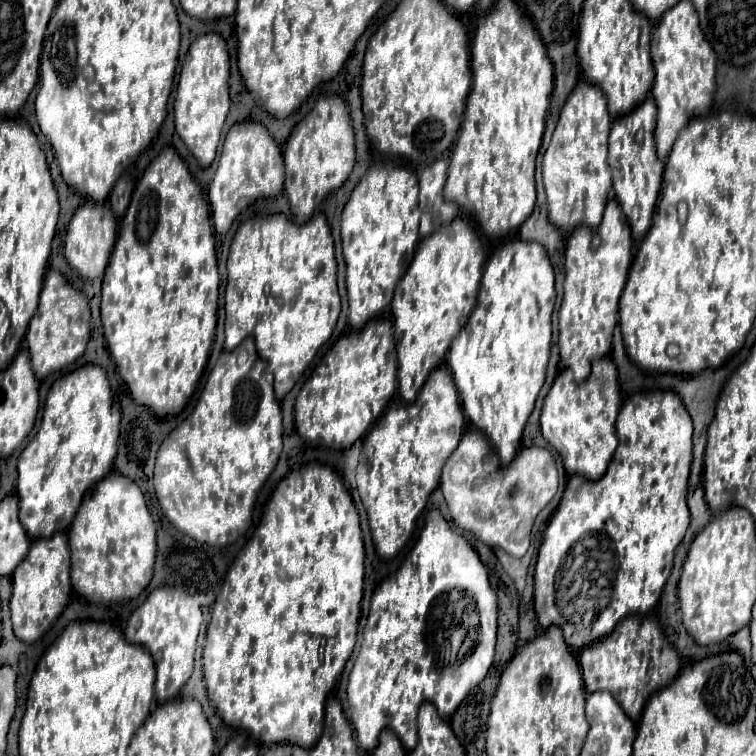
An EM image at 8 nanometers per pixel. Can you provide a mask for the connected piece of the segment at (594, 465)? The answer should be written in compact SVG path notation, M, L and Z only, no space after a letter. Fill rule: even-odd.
M609 356L595 360L591 376L583 386L563 384L563 370L555 378L541 412L541 434L561 454L567 474L579 474L587 480L599 480L617 448L615 418L621 406L617 368Z

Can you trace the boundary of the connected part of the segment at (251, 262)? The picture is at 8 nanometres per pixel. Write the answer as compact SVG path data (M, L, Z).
M283 214L249 218L239 226L233 238L227 272L229 280L225 292L225 350L231 352L243 338L255 338L259 356L271 366L275 374L275 398L281 402L283 396L301 378L305 368L311 364L317 350L331 338L337 318L341 314L333 236L325 216L315 214L303 226L297 226Z

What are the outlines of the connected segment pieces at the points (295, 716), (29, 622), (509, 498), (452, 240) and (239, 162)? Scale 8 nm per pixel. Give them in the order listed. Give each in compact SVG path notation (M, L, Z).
M309 464L299 470L293 470L287 478L283 478L277 486L277 490L271 496L265 514L253 534L249 544L239 552L233 566L227 572L227 578L221 586L219 598L213 604L211 622L207 628L205 638L205 650L203 650L203 682L207 686L209 698L215 702L219 716L227 726L243 728L253 734L255 740L261 744L299 744L303 748L311 748L315 740L323 734L323 718L325 718L325 700L335 682L339 680L345 662L349 660L359 627L361 615L361 598L363 598L363 576L365 576L365 550L363 550L363 538L359 528L359 514L355 510L355 504L351 500L349 490L345 488L341 476L337 476L329 466Z
M57 532L51 538L33 540L31 550L13 574L13 596L11 596L11 622L13 632L25 642L37 642L51 624L61 616L71 594L71 554L67 548L67 536Z
M469 430L443 468L441 492L459 528L471 532L483 544L503 548L519 558L529 548L537 514L557 492L557 466L547 450L531 446L523 448L507 468L499 468L499 458L487 438Z
M461 218L443 224L418 244L413 262L395 288L393 336L397 352L399 394L405 402L415 400L429 372L443 364L451 340L461 332L477 304L485 252L475 228Z
M257 122L235 124L225 142L215 178L209 186L209 206L213 214L213 226L219 236L227 234L235 218L255 204L259 198L275 198L283 192L283 156L281 148L269 136L267 128Z

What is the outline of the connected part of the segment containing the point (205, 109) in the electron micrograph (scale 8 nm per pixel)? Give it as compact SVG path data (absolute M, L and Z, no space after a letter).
M217 34L199 36L191 44L189 56L183 64L173 108L175 108L175 128L201 168L209 168L217 154L221 130L229 112L227 80L229 80L229 54L225 40Z

